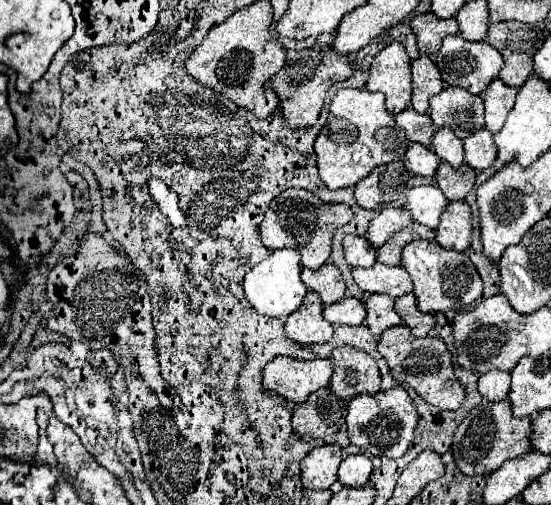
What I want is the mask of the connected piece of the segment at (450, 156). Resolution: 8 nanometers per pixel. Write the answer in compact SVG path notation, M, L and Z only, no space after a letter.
M440 128L440 130L434 134L430 148L432 148L444 162L448 162L450 166L458 168L458 166L464 162L464 150L462 150L462 146L464 146L462 140L456 138L456 136L452 134L452 130Z

